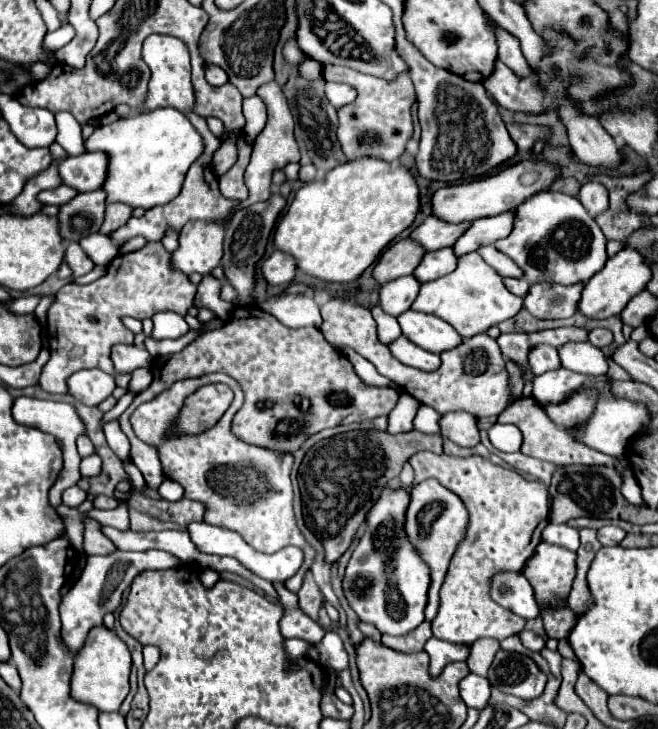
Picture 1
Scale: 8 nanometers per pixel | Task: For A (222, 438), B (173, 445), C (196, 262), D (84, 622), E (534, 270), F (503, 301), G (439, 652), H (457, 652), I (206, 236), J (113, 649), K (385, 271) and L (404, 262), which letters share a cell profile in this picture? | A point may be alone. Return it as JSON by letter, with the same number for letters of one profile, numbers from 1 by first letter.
{"A":1,"B":1,"C":2,"D":3,"E":4,"F":5,"G":6,"H":6,"I":2,"J":7,"K":8,"L":8}

